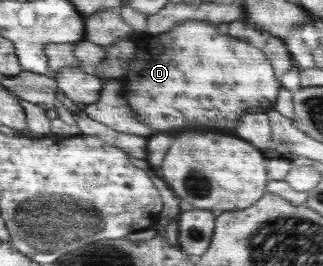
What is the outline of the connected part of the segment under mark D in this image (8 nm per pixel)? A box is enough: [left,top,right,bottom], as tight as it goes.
[125,21,281,133]

